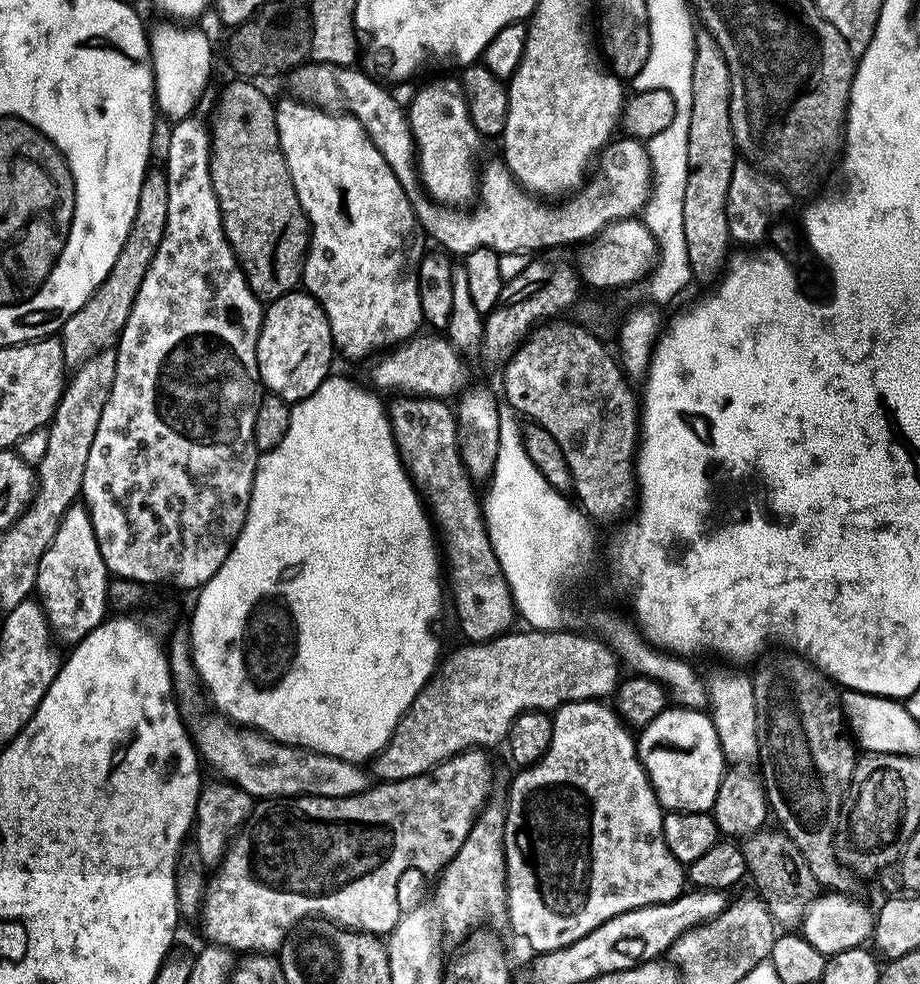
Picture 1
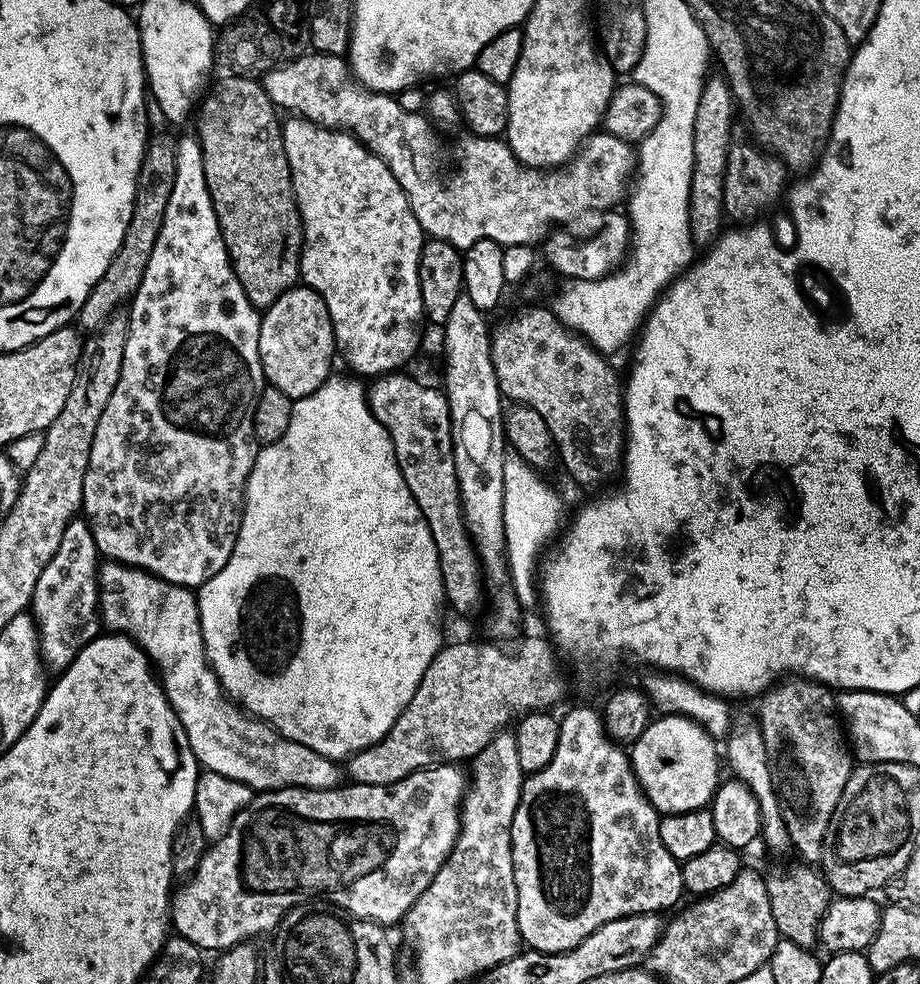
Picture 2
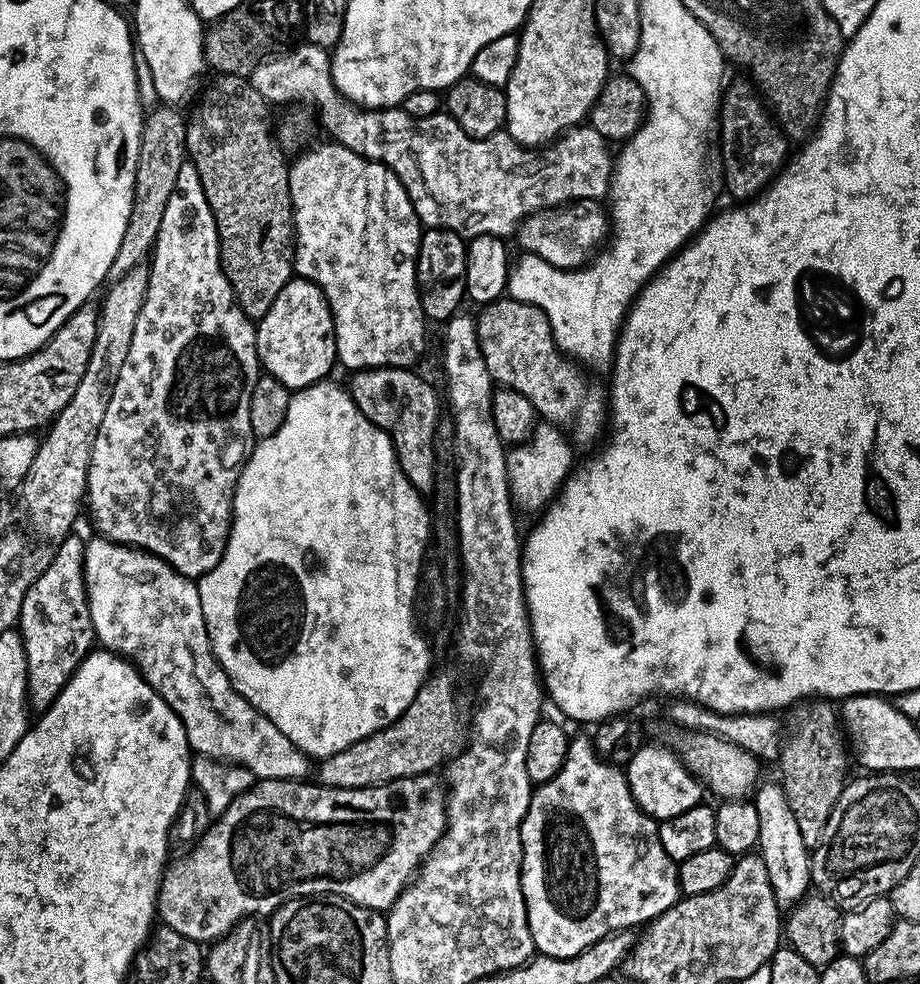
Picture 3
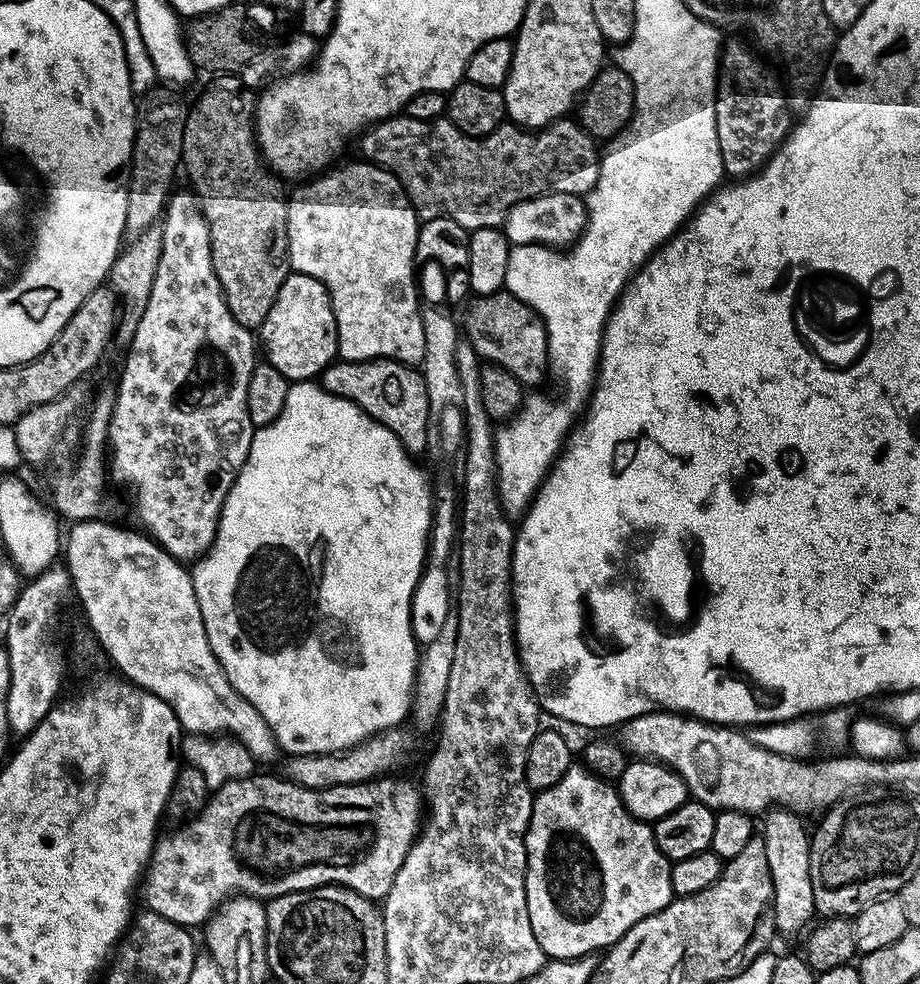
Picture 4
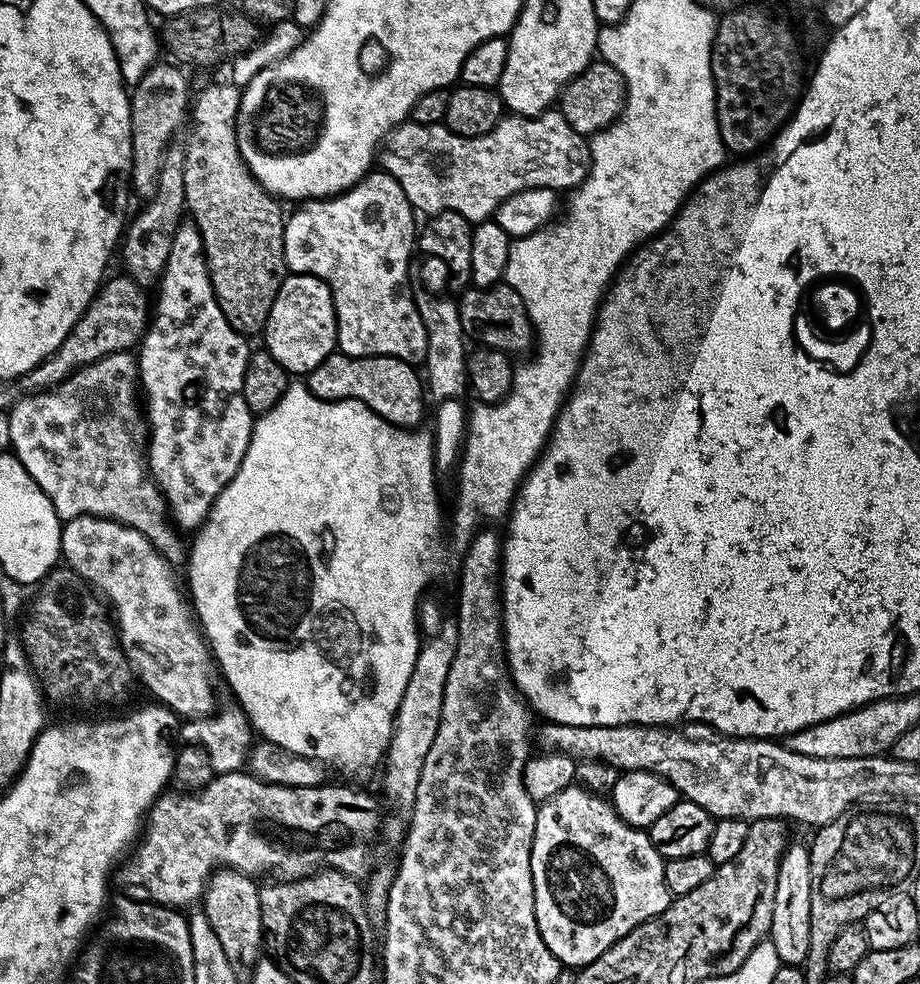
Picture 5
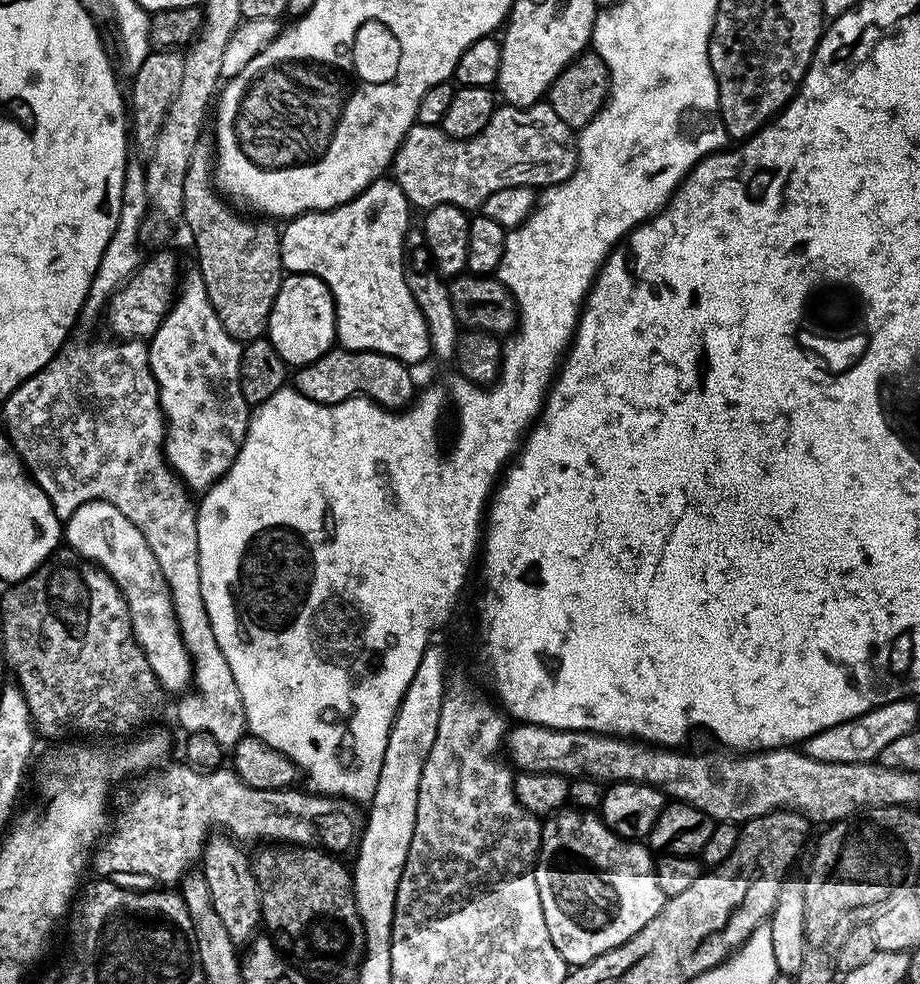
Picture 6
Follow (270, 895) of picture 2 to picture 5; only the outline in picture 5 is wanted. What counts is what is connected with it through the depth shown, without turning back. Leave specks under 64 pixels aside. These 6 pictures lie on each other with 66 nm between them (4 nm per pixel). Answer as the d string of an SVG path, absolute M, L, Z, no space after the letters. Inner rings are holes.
M248 770L222 772L213 775L211 782L199 792L185 794L168 790L153 802L142 828L144 852L137 854L132 872L140 876L144 868L157 867L147 899L165 906L184 906L180 904L192 904L195 900L197 903L208 886L208 877L221 866L237 868L253 878L273 872L277 881L302 880L326 868L364 878L370 872L368 855L379 828L380 804L360 788L343 788L332 782L316 788L291 788L267 784Z

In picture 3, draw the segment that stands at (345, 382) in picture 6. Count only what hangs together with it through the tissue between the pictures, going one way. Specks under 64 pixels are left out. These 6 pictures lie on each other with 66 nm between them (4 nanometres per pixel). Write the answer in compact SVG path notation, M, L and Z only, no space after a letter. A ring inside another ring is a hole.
M362 368L351 373L352 384L350 383L350 391L354 402L362 410L362 414L366 414L366 418L370 418L370 422L374 422L374 426L378 426L382 431L392 439L392 445L396 447L396 457L400 463L400 469L402 474L406 474L406 478L411 484L416 487L417 490L422 494L428 494L428 491L432 487L437 487L438 481L436 482L436 427L440 424L440 400L442 404L442 396L435 392L422 377L416 373L416 370L412 368Z

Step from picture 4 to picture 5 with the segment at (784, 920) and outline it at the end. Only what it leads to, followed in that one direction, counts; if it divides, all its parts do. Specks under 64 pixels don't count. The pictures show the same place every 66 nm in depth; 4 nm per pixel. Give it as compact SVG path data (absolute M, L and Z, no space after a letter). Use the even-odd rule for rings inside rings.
M789 843L778 866L778 886L774 890L774 910L768 936L778 950L781 965L800 966L810 954L810 854L809 845Z

